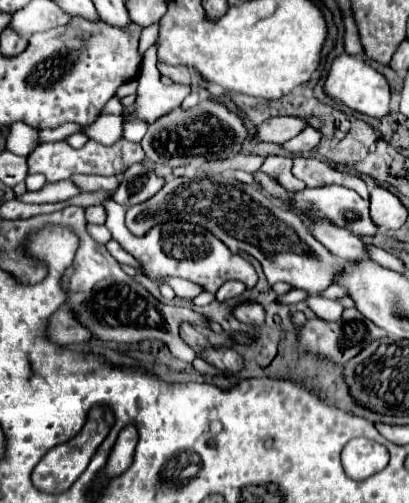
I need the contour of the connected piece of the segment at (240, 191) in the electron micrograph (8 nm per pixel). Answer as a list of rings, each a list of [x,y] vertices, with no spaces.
[[[203,175],[203,177],[173,177],[151,199],[131,205],[125,215],[125,227],[133,235],[145,235],[153,225],[167,221],[185,221],[205,227],[211,235],[221,239],[231,253],[247,253],[255,257],[271,285],[285,281],[309,293],[307,303],[317,317],[325,321],[341,319],[343,307],[337,301],[321,299],[317,293],[333,283],[333,271],[339,261],[303,227],[295,213],[281,207],[281,203],[267,199],[251,185],[237,181],[231,175]]]

